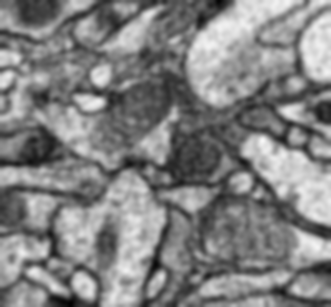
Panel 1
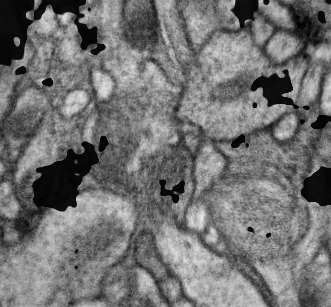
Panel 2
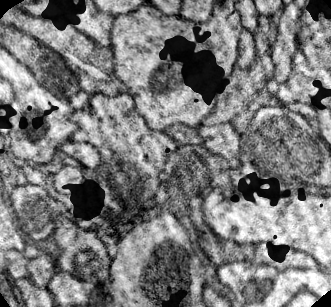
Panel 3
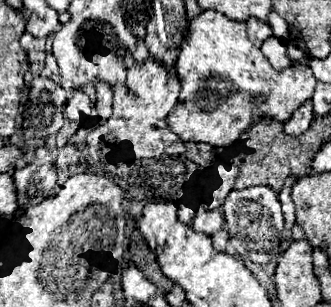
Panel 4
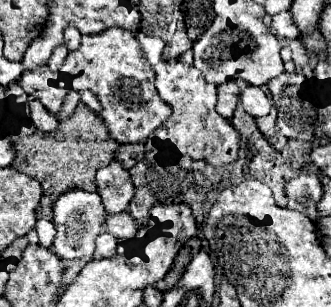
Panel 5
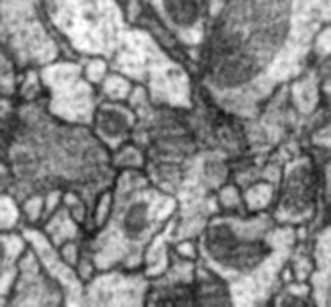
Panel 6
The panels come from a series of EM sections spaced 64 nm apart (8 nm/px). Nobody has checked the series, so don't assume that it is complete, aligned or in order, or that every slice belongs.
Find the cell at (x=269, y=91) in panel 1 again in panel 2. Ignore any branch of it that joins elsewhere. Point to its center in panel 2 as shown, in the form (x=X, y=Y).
(x=117, y=288)

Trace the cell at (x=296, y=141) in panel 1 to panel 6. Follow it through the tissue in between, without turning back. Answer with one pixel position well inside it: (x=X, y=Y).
(x=133, y=8)

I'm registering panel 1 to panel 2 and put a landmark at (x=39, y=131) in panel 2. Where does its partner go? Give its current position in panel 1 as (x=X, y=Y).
(x=117, y=36)

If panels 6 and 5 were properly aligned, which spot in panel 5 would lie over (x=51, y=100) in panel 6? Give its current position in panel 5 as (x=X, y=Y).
(x=64, y=221)

